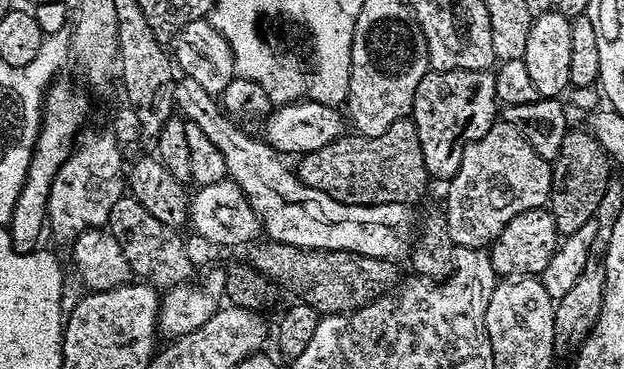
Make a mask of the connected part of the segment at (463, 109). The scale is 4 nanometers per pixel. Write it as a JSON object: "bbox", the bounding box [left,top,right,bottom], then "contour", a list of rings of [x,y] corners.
{"bbox":[412,70,500,183],"contour":[[[436,70],[420,80],[420,88],[416,88],[416,100],[412,111],[412,121],[420,136],[420,148],[424,152],[424,164],[431,179],[449,183],[460,168],[460,160],[464,160],[464,152],[468,144],[480,140],[494,127],[500,114],[500,103],[496,96],[496,84],[490,70]]]}

